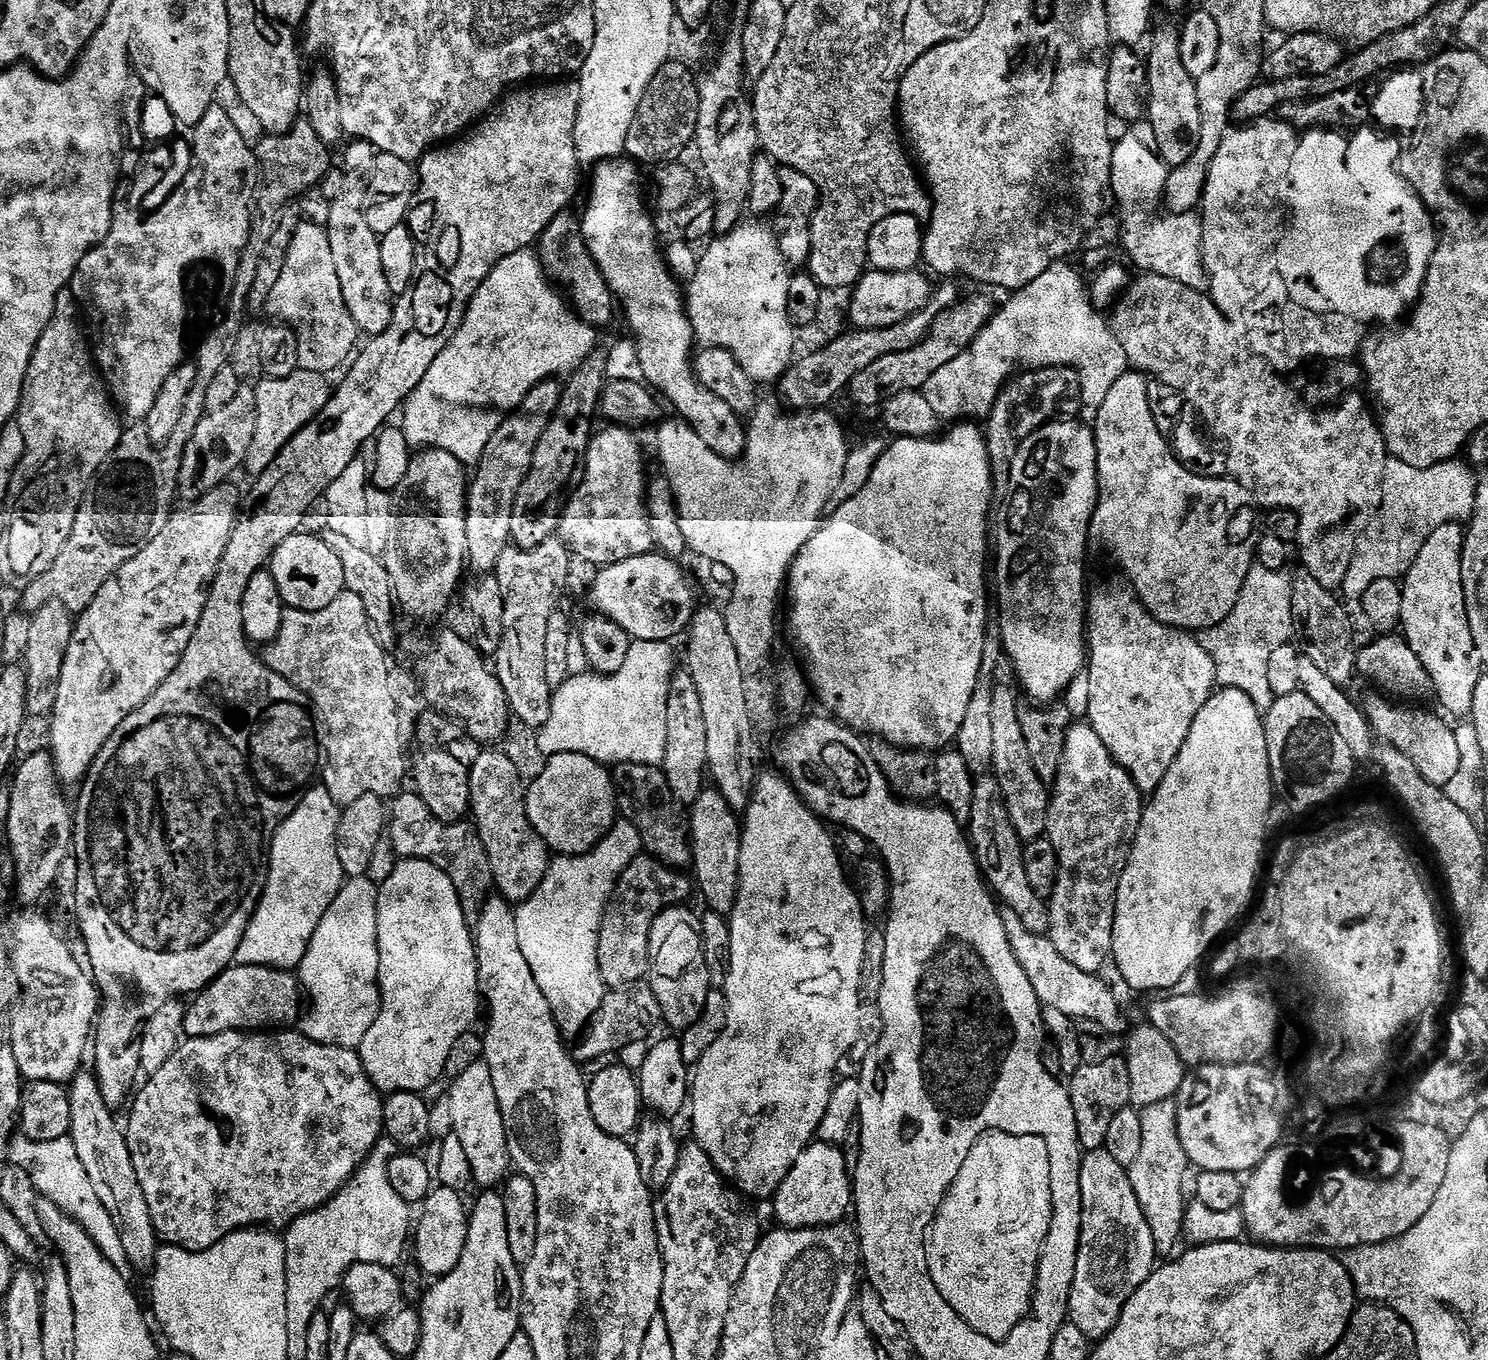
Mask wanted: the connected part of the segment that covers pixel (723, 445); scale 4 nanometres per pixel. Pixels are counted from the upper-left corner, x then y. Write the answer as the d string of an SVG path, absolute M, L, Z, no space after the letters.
M628 158L601 160L595 165L592 193L588 196L588 205L582 211L580 222L584 241L619 307L620 304L624 307L624 316L632 327L630 336L638 350L638 362L642 362L644 380L657 393L664 392L663 399L668 399L676 407L675 415L686 420L698 434L698 438L702 438L702 442L706 442L706 446L714 450L714 454L727 460L739 461L748 441L745 421L741 413L733 410L722 397L704 387L694 371L694 337L692 323L686 311L686 296L665 260L661 245L656 245L656 224L644 208L644 192L640 189L639 171L641 169Z

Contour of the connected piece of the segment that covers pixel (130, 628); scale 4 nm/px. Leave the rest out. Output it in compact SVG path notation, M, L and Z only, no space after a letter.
M213 490L189 503L185 512L173 511L148 543L122 565L98 590L94 602L75 617L66 662L62 662L62 678L58 681L58 698L50 713L52 729L48 740L52 743L50 755L57 781L61 785L79 785L104 744L117 732L147 700L174 674L206 606L208 591L216 577L226 542L230 542L232 528L236 525L238 504L225 490Z

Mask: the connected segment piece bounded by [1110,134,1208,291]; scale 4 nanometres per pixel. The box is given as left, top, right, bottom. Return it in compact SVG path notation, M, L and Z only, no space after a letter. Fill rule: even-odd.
M1129 134L1115 141L1111 154L1110 192L1120 212L1122 244L1141 271L1172 278L1190 289L1207 291L1208 275L1201 254L1204 229L1201 217L1190 212L1161 212L1156 215L1168 184L1169 171L1156 152L1148 150Z

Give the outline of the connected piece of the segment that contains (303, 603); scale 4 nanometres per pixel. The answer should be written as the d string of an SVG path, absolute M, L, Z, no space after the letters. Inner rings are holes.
M308 530L288 536L286 542L278 546L278 550L272 553L270 571L285 605L303 612L317 612L328 608L330 602L340 600L345 591L344 571L338 554L328 545L323 535L311 536Z

